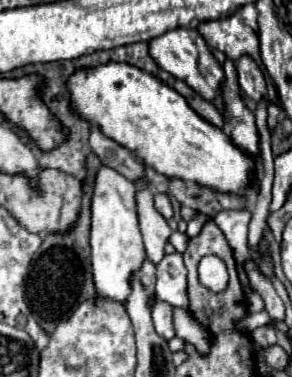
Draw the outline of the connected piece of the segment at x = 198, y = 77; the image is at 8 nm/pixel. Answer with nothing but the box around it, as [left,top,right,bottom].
[150,27,224,103]

